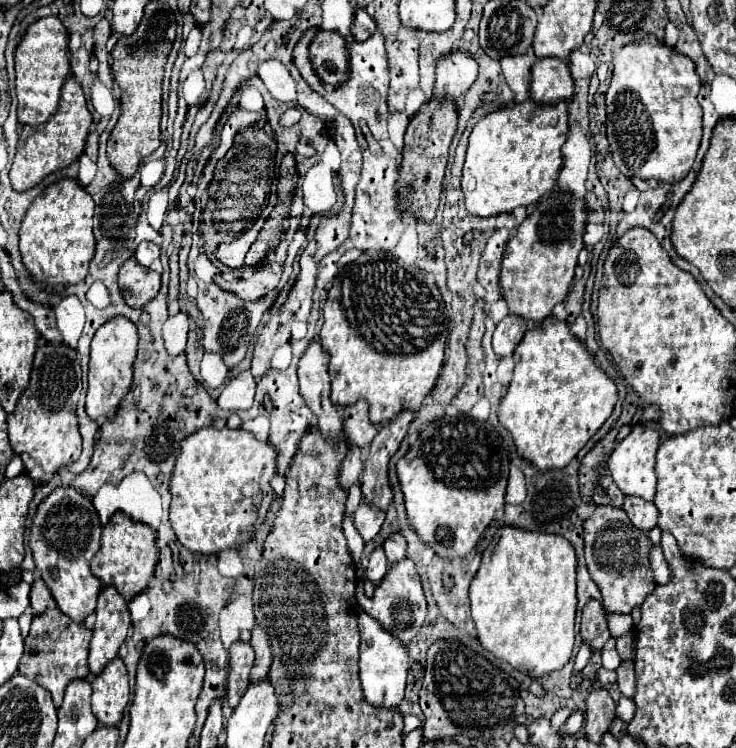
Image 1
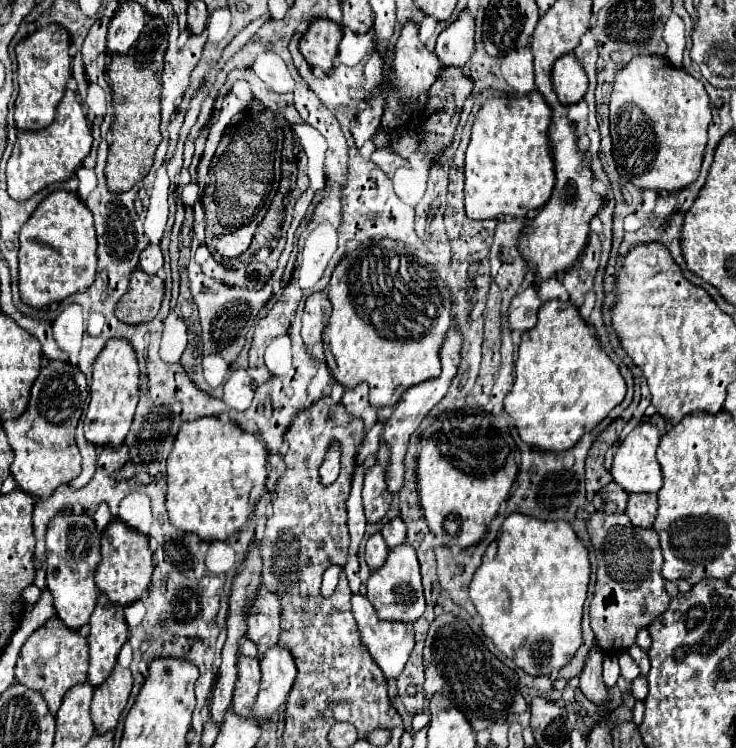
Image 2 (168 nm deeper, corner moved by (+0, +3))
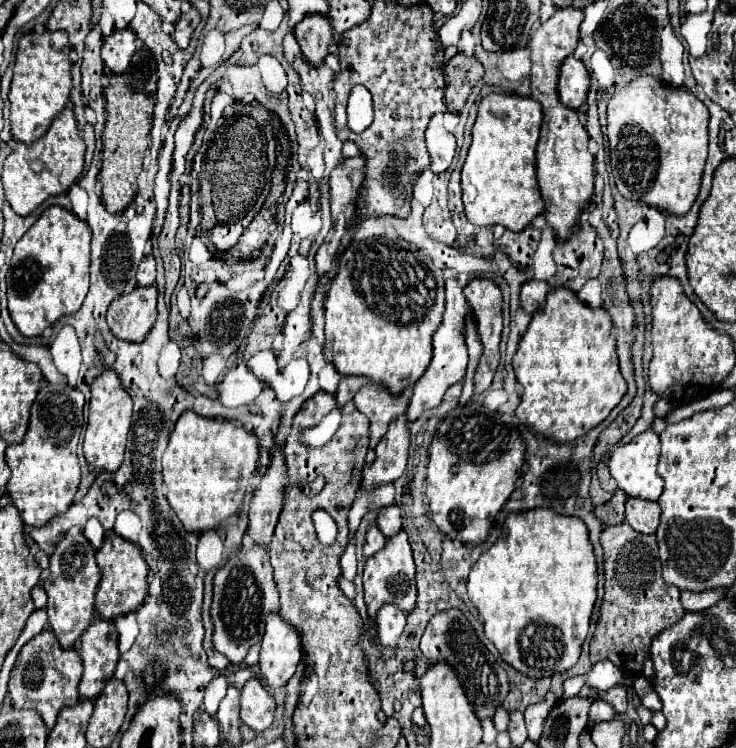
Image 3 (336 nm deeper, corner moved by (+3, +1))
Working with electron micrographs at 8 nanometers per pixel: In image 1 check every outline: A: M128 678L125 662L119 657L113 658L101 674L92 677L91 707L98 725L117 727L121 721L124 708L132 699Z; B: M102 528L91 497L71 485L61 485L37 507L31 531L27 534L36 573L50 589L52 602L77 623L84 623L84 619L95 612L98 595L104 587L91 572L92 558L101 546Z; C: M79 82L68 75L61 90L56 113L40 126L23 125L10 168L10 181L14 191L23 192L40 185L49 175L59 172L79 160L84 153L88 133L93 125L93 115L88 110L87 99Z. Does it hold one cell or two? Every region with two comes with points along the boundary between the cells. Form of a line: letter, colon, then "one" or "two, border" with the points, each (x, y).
A: one
B: one
C: one

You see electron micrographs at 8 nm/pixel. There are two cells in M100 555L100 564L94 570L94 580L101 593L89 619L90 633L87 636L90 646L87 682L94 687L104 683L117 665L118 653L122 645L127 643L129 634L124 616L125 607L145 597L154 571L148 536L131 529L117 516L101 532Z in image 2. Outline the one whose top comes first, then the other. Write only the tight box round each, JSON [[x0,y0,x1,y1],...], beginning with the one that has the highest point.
[[94,516,154,607],[87,593,129,687]]

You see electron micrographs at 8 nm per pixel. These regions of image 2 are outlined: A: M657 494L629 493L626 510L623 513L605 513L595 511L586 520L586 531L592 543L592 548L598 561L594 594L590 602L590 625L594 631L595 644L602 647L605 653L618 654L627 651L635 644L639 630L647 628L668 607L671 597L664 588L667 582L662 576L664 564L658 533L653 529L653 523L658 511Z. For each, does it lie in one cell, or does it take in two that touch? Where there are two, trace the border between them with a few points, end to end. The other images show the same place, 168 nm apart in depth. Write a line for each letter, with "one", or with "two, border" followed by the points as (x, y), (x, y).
A: two, border (625, 511), (629, 520), (636, 526), (652, 526)

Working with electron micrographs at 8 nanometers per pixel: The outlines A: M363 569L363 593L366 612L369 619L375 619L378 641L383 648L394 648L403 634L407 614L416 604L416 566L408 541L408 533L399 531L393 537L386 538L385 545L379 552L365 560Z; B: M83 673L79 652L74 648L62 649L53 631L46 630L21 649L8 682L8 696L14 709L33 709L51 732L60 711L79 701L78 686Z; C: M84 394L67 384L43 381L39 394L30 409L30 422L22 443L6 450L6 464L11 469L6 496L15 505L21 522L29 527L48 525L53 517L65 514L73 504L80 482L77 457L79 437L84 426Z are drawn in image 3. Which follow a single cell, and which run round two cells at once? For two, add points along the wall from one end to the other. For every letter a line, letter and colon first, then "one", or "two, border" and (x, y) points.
A: two, border (406, 614), (395, 604), (385, 602), (378, 609), (375, 618)
B: one
C: one

